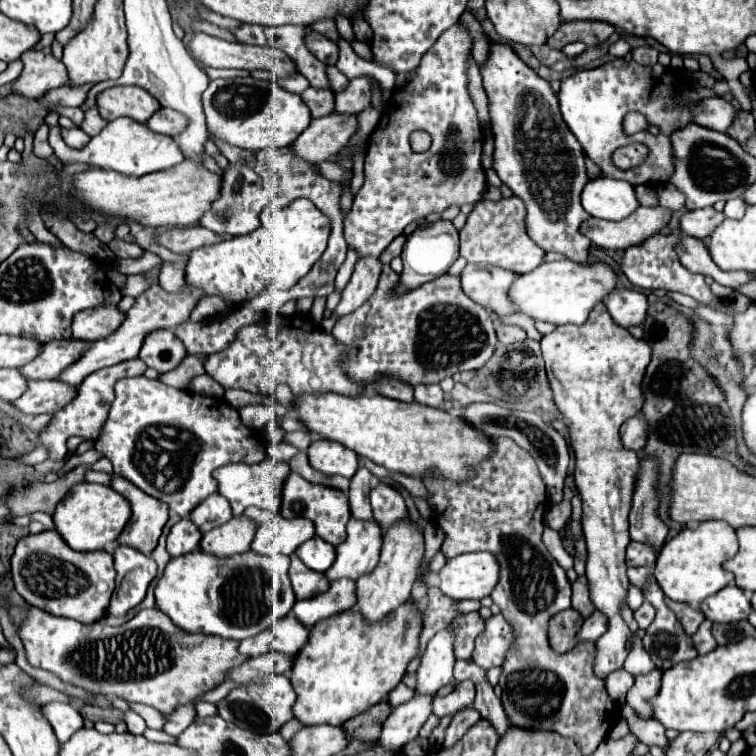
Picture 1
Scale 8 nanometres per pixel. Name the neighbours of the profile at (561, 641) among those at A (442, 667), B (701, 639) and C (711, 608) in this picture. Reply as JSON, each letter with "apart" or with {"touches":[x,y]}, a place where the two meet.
{"A":"apart","B":"apart","C":"apart"}

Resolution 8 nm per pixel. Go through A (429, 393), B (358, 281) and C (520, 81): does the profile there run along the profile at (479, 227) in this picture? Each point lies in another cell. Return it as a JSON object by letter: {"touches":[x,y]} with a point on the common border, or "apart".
{"A":"apart","B":"apart","C":{"touches":[525,224]}}

